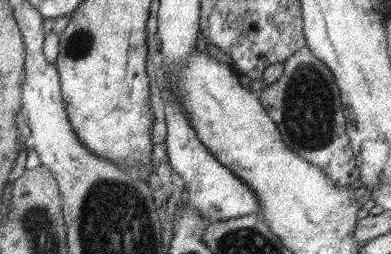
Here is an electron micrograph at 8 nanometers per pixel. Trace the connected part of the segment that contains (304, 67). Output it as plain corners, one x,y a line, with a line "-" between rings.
307,47
298,50
284,62
284,71
277,82
265,87
259,95
268,116
273,118
282,135
284,144
294,150
304,160
314,166
320,167
326,176
339,187
350,187
359,179
359,170
356,165
354,151
352,151
348,133
346,132
346,119
342,110
340,90
336,85
332,72
316,58

